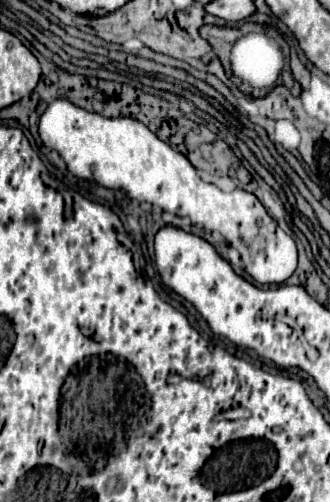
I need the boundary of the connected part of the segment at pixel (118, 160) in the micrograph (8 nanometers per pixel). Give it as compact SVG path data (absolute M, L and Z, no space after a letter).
M56 98L54 102L48 104L44 114L40 116L38 134L44 146L54 148L62 156L62 160L66 162L68 170L74 176L92 180L104 188L124 190L126 196L132 200L146 200L150 204L160 206L162 210L172 210L172 214L176 216L188 216L192 222L202 224L206 230L220 232L246 260L246 272L257 284L282 284L294 274L298 262L296 242L268 216L260 200L254 194L248 194L244 190L222 192L218 186L204 182L184 154L172 150L166 142L162 142L156 134L152 134L142 122L134 118L104 118L96 112L86 112L64 98Z

